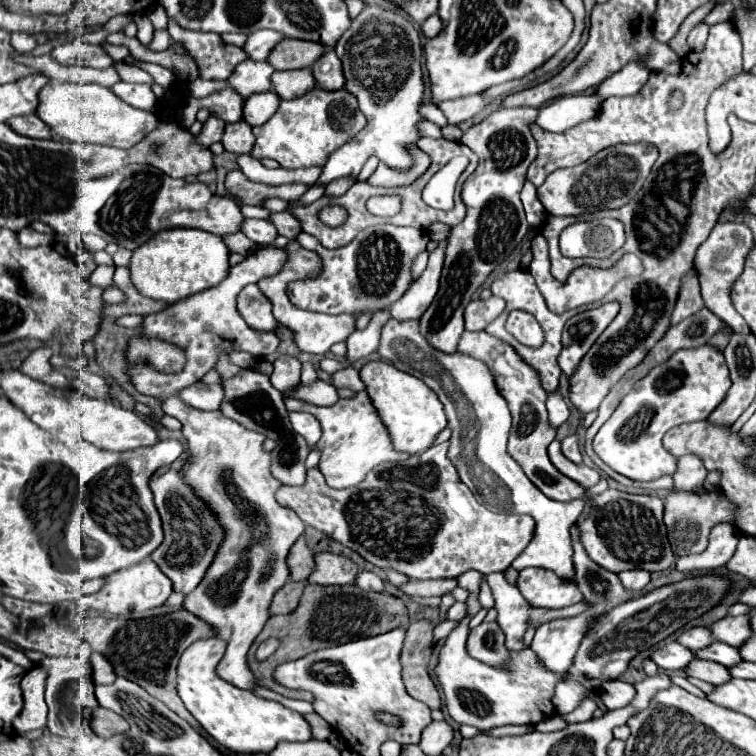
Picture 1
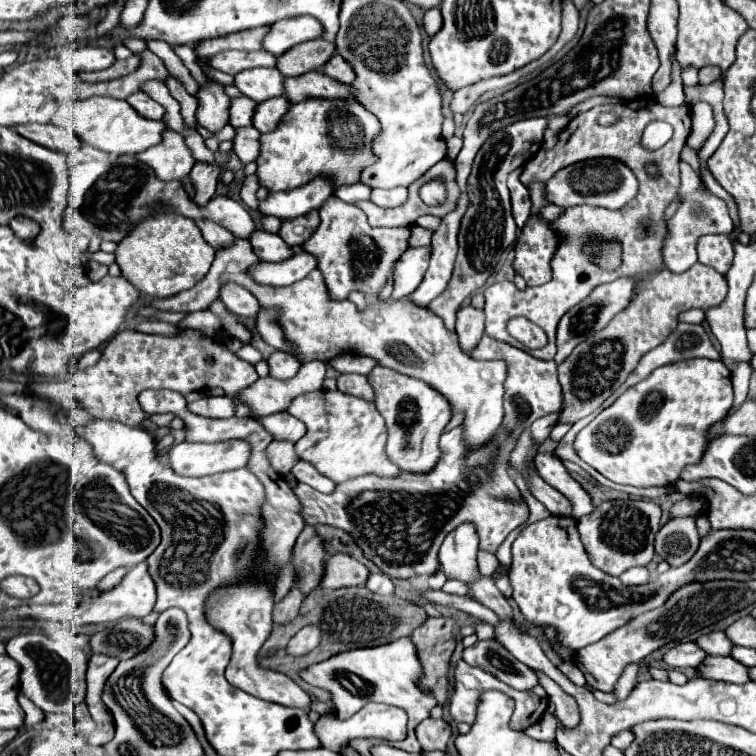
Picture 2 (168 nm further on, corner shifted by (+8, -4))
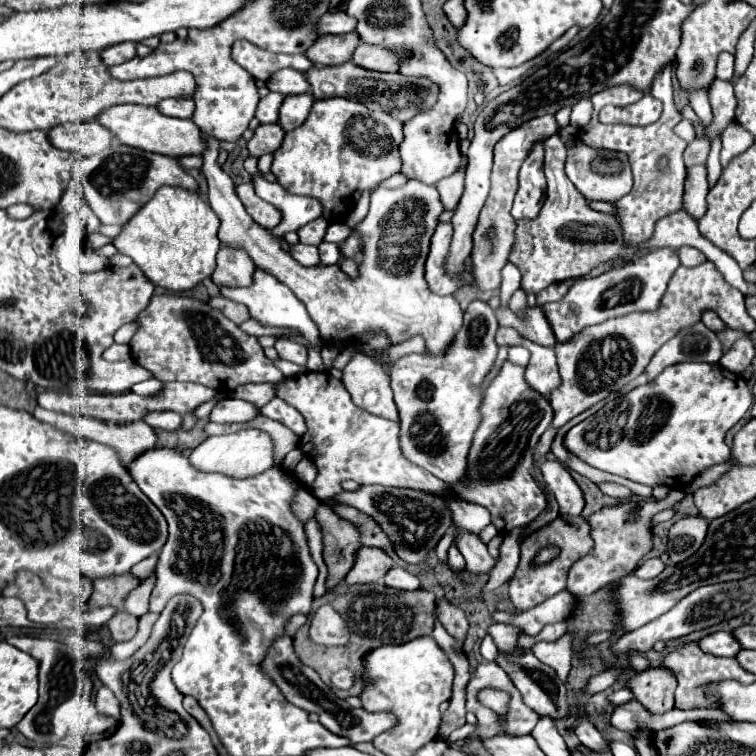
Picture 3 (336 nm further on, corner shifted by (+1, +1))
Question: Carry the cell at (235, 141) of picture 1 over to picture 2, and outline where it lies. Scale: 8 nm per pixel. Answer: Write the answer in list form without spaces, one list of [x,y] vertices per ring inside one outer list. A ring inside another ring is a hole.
[[[241,127],[237,129],[237,135],[233,139],[233,151],[239,155],[239,159],[247,165],[259,157],[261,145],[259,145],[261,133],[255,127]]]

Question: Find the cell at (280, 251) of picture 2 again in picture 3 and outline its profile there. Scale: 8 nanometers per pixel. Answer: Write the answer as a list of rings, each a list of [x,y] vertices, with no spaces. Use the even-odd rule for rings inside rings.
[[[302,242],[296,244],[296,248],[290,248],[290,256],[294,256],[294,260],[298,260],[298,264],[302,266],[318,266],[318,248],[316,246],[306,246]]]

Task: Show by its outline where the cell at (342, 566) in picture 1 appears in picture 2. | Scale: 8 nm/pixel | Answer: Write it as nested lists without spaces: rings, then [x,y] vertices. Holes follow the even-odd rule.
[[[331,555],[327,559],[327,573],[323,577],[323,589],[361,587],[369,577],[369,569],[351,555]]]

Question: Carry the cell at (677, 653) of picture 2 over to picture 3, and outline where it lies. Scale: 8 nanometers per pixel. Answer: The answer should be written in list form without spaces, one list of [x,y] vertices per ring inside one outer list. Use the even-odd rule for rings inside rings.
[[[732,632],[708,634],[698,642],[698,646],[702,648],[702,652],[712,656],[736,656],[736,652],[742,648],[732,636]]]

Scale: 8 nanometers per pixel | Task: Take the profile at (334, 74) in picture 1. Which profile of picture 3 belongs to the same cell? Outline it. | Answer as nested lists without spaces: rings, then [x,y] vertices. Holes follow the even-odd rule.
[[[360,44],[354,50],[352,62],[358,64],[360,68],[370,68],[370,70],[378,70],[378,72],[396,72],[398,70],[398,56],[394,56],[392,52],[380,48],[380,46],[368,46],[368,44]]]

